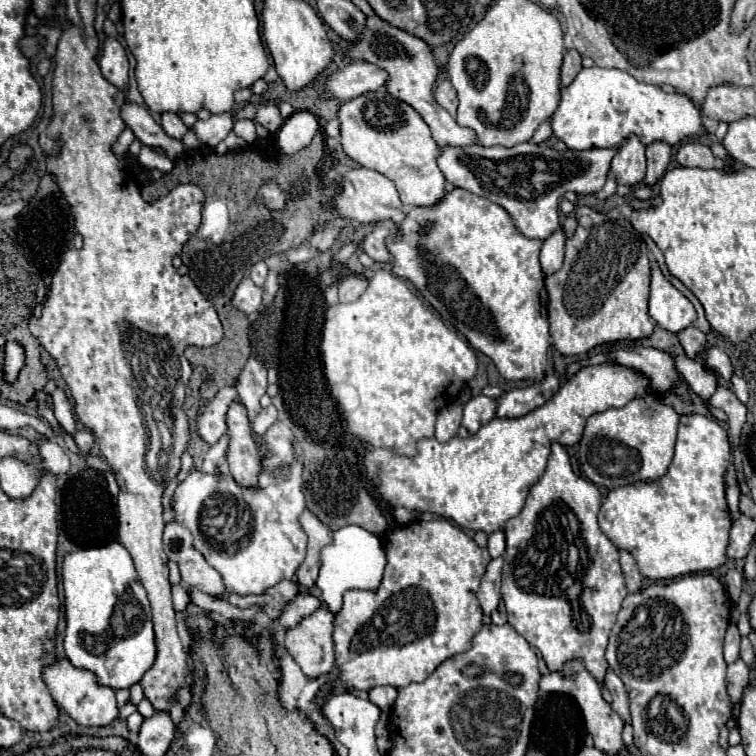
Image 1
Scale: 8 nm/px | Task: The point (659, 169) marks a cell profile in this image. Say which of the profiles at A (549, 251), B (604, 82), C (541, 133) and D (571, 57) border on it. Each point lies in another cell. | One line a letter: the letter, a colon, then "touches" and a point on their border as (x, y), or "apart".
A: apart
B: touches (663, 142)
C: apart
D: apart

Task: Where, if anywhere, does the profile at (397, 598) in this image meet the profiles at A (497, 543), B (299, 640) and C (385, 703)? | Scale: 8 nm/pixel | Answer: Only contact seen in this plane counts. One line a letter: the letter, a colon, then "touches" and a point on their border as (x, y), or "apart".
A: touches (489, 553)
B: touches (334, 642)
C: touches (384, 685)

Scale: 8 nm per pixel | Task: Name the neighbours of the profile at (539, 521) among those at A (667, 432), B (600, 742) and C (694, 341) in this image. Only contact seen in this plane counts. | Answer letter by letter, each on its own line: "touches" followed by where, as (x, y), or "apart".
A: touches (592, 481)
B: touches (583, 666)
C: apart

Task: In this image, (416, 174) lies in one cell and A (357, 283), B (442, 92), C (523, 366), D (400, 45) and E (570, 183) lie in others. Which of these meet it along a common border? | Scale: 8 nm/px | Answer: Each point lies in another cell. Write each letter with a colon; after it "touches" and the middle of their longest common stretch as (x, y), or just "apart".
A: apart
B: apart
C: touches (430, 206)
D: touches (417, 112)
E: touches (438, 166)

